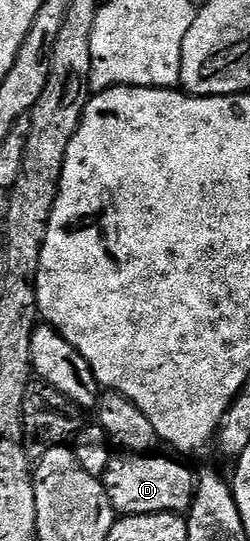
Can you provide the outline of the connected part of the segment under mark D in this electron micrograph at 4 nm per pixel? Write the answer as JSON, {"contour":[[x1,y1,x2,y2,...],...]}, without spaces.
{"contour":[[130,453,122,458,126,459,111,458,108,469,100,476,119,516,156,513,185,516,189,512,196,494,196,475,184,464,165,459,162,453]]}

